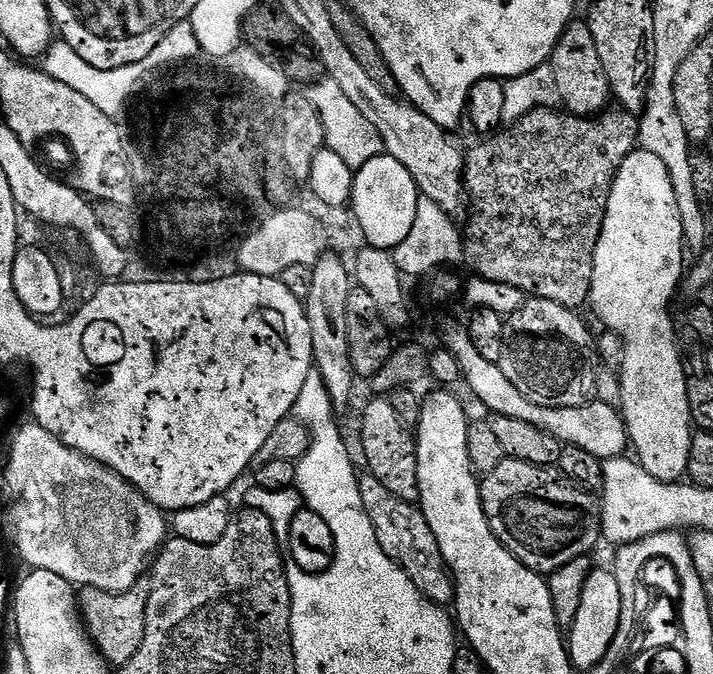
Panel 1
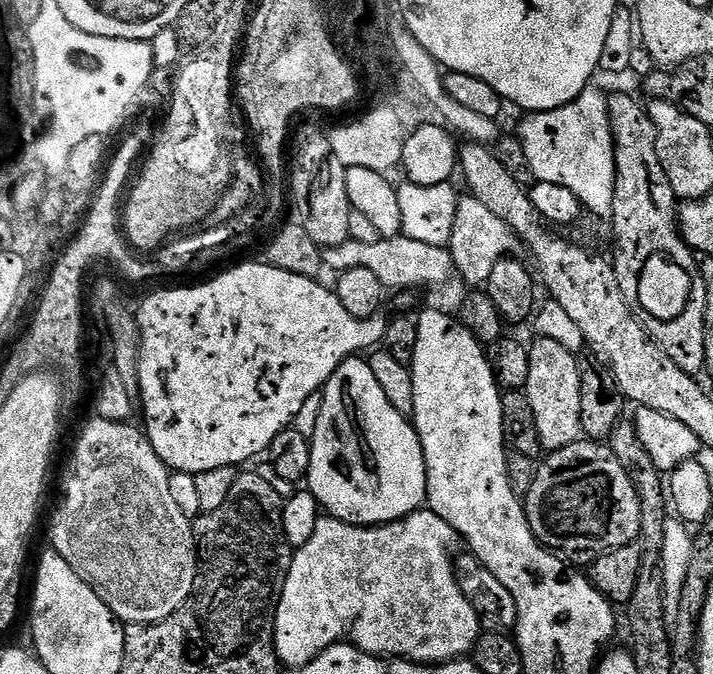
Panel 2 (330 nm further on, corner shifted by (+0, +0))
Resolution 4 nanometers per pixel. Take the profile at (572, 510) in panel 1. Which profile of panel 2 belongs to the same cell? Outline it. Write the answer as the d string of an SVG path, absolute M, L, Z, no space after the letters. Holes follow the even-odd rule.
M587 438L575 440L557 452L549 452L536 469L534 486L522 500L523 515L528 518L528 530L536 536L539 547L555 552L561 560L572 566L591 566L599 556L634 544L640 538L640 503L634 482L626 478L626 470L610 451L607 443Z

